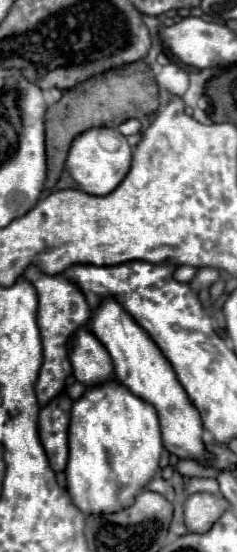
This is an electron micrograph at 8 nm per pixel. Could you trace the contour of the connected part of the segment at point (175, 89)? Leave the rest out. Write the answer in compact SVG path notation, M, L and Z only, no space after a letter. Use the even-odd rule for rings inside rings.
M177 63L165 65L159 71L159 75L155 77L155 81L157 81L159 89L169 91L173 95L183 95L187 91L187 87L189 87L189 75L187 75L187 71L183 67L179 67Z

